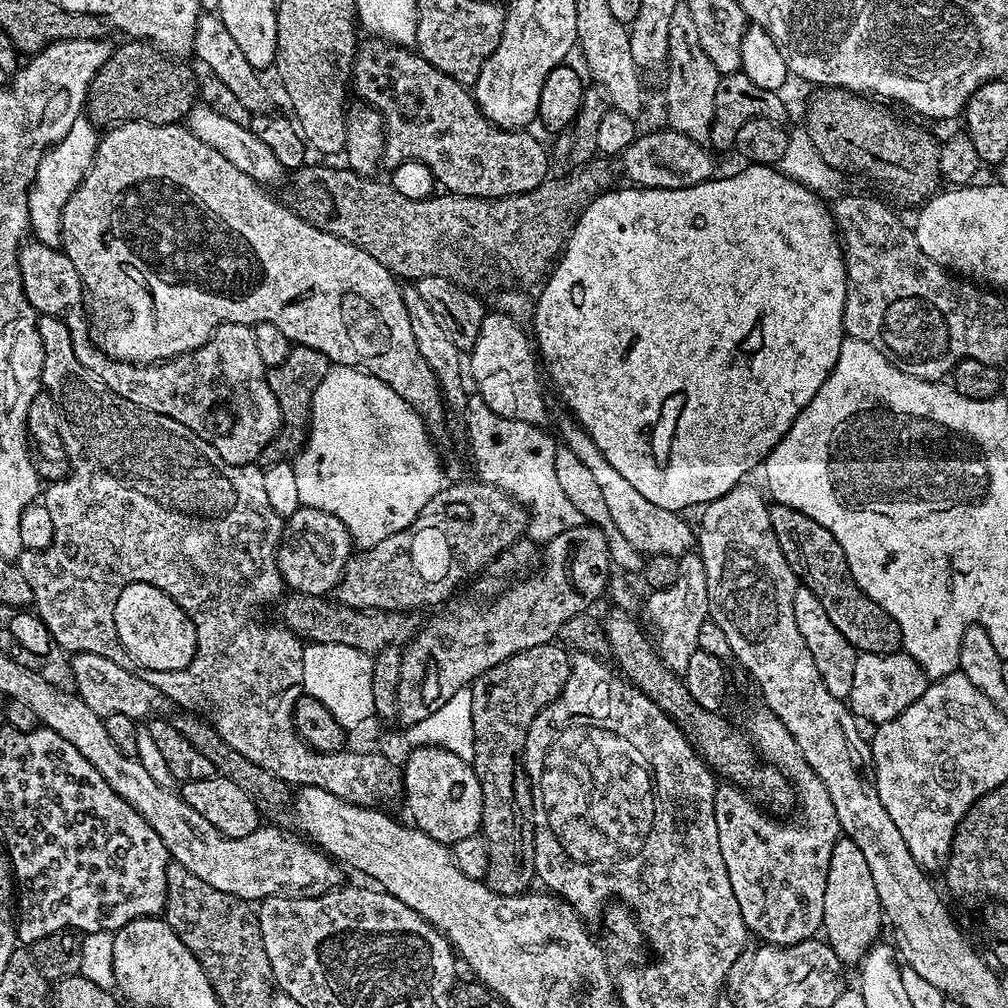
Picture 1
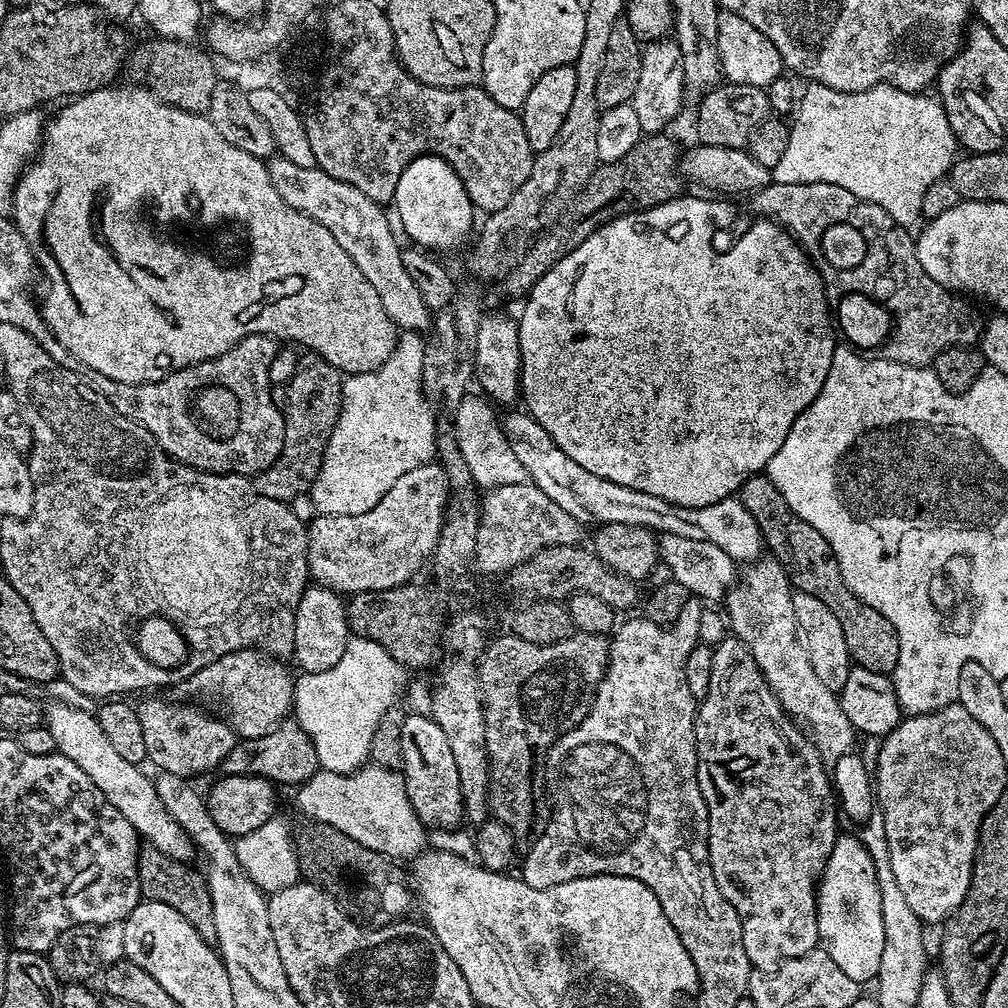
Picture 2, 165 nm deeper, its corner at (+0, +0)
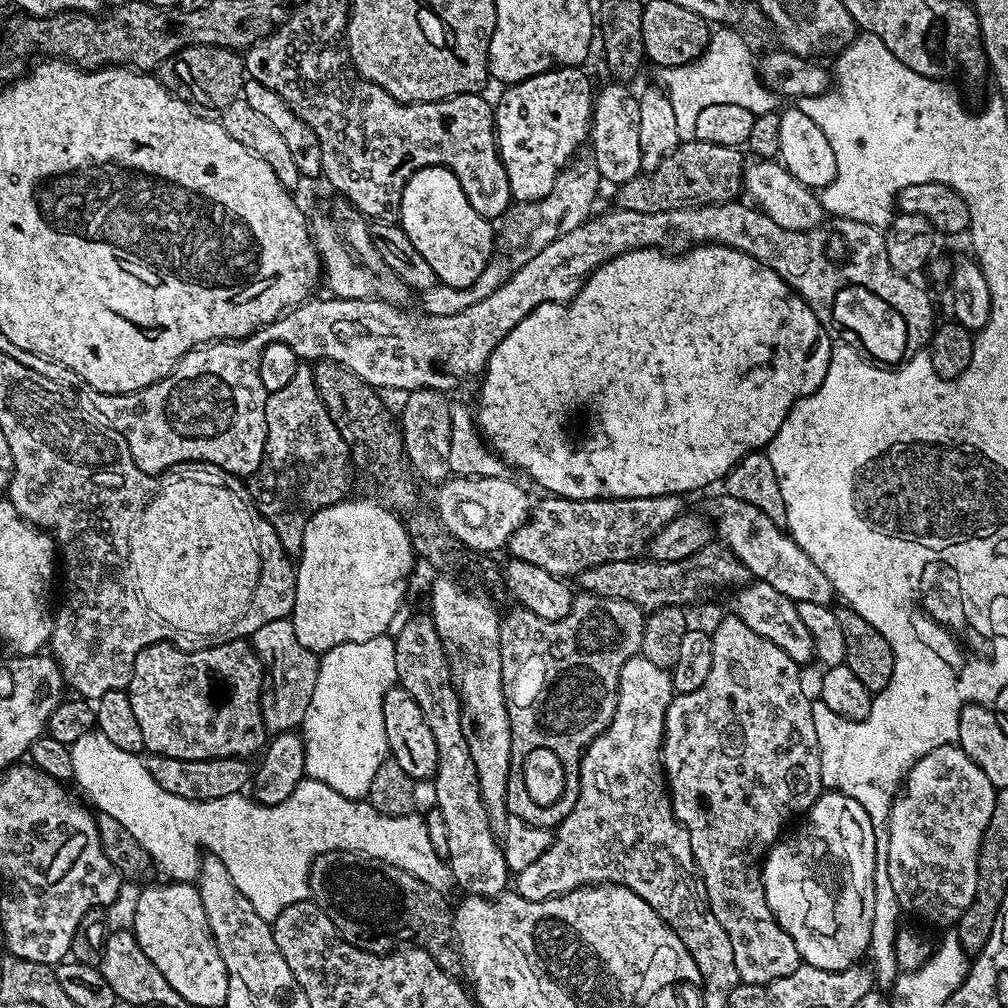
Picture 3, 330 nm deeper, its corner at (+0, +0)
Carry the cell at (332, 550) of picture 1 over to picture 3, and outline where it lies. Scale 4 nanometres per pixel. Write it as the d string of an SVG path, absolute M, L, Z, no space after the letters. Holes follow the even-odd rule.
M453 475L435 485L436 505L434 511L439 517L444 531L448 532L456 542L459 542L465 549L472 552L488 552L484 554L496 554L499 550L507 549L508 540L527 522L534 507L534 500L528 497L528 492L520 484L515 484L512 478L504 477L482 477L482 476L460 476Z

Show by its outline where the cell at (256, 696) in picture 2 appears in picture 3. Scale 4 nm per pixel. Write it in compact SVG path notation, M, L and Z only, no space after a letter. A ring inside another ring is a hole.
M291 619L275 620L266 622L266 626L258 626L258 630L254 630L250 637L250 643L262 662L266 677L264 690L260 693L262 722L265 728L272 734L297 731L303 725L306 710L310 710L310 698L314 698L320 656L298 642Z

